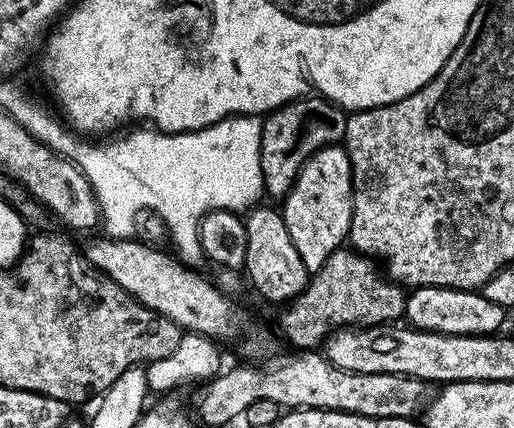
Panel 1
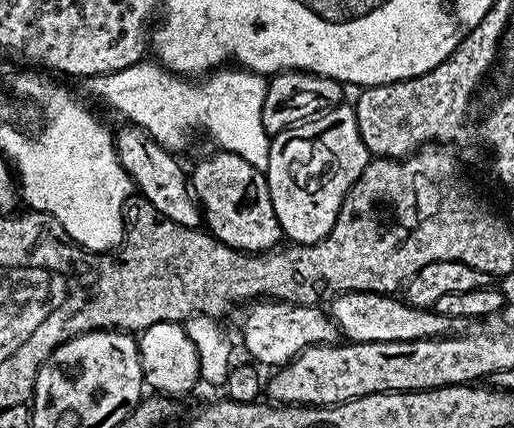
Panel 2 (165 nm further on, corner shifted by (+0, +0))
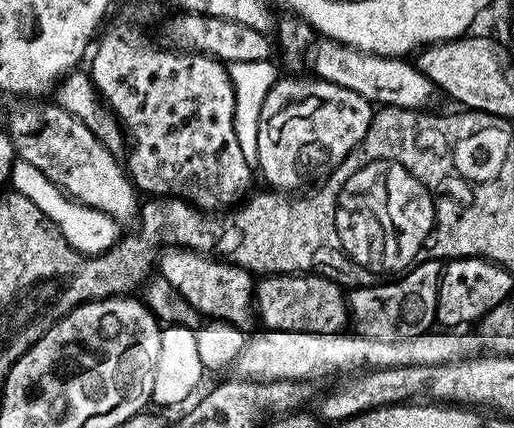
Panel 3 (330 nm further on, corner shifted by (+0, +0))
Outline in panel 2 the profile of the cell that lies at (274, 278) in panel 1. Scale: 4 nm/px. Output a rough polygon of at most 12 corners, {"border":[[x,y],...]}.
{"border":[[216,150],[190,172],[207,231],[236,252],[281,243],[267,175]]}

